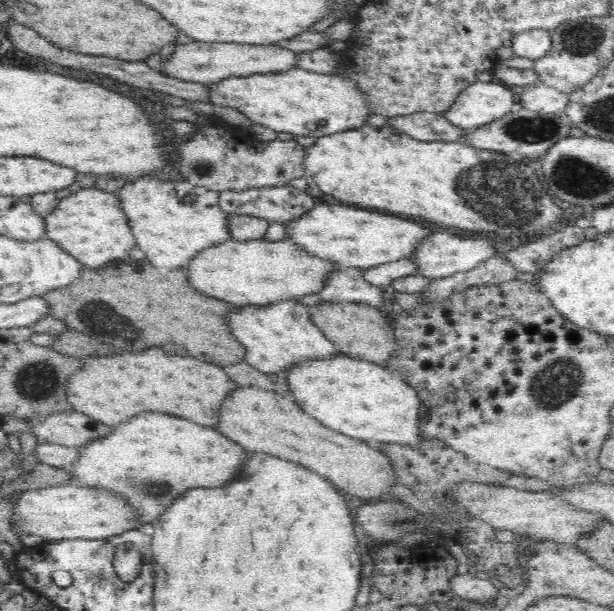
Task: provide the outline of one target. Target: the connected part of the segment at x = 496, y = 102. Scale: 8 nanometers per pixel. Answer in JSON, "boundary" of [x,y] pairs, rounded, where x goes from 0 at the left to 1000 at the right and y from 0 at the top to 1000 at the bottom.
{"boundary":[[[775,133],[748,152],[738,175],[721,190],[741,206],[774,214],[844,177],[839,159],[836,147],[816,136]]]}

